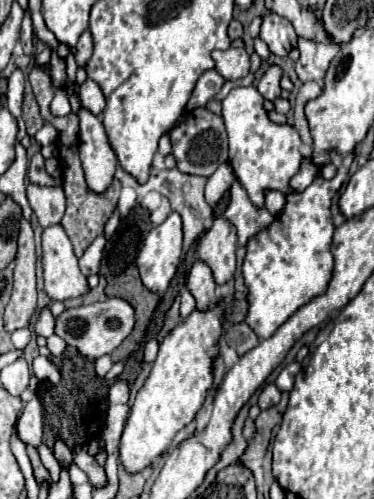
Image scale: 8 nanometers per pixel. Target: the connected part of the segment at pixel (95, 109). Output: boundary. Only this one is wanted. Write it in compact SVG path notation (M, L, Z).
M86 80L82 86L80 86L80 102L82 102L82 106L84 108L88 108L92 114L100 114L102 110L104 110L104 106L106 106L106 98L104 98L104 94L102 94L102 90L100 90L100 86L94 82L94 80Z

